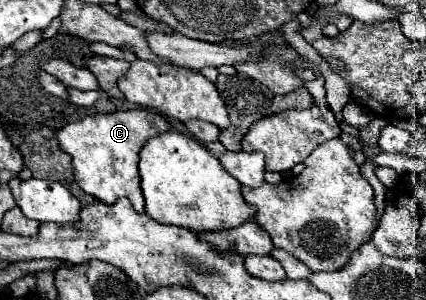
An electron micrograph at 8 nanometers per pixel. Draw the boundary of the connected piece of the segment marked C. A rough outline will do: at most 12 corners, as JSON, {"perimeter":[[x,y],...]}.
{"perimeter":[[148,109],[56,131],[84,193],[144,213],[138,153],[170,125]]}

